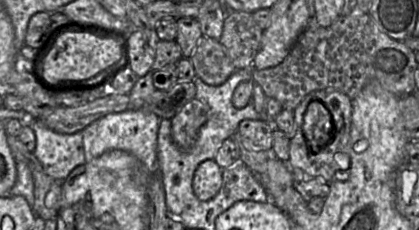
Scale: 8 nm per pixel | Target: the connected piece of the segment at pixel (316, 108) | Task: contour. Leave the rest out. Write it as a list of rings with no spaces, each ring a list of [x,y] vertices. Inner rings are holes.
[[[312,100],[303,116],[303,134],[307,147],[319,152],[329,143],[332,136],[333,120],[326,106],[318,100]]]

